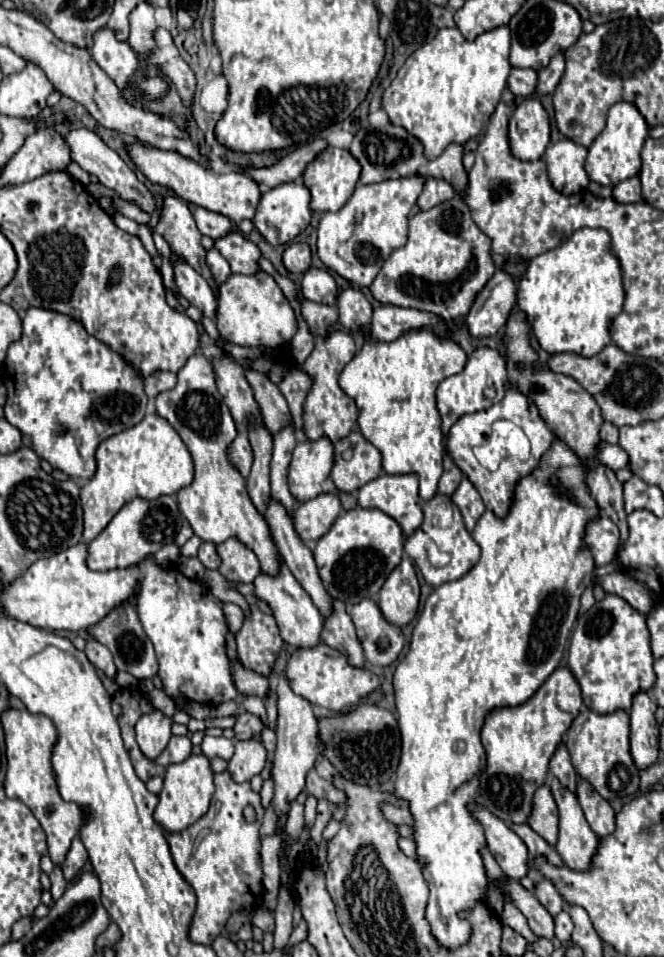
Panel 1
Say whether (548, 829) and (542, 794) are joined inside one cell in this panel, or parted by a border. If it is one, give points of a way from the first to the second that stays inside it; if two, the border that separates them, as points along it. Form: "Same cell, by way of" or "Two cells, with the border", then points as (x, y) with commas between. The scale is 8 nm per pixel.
Same cell, by way of (537, 813)

